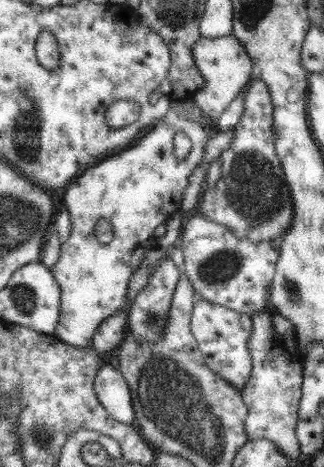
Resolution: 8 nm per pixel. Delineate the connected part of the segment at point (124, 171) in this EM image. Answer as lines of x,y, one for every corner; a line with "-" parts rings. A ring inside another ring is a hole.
170,107
165,116
157,121
154,129
145,134
139,143
115,156
103,157
98,165
87,169
66,186
67,191
60,204
69,210
71,234
61,244
59,261
50,270
61,289
59,321
53,333
59,341
79,349
89,347
101,321
119,313
125,307
130,307
129,298
125,298
125,295
129,295
129,283
140,269
143,259
147,257
147,251
157,249
157,238
153,236
155,228
166,223
175,213
182,212
184,192
189,185
190,176
203,165
206,144
209,141
210,137
205,133
203,122
187,120
187,117
181,116
175,108
-
177,132
186,134
193,144
191,152
183,161
179,161
174,153
173,141
-
101,219
113,227
113,238
105,244
95,237
95,227

